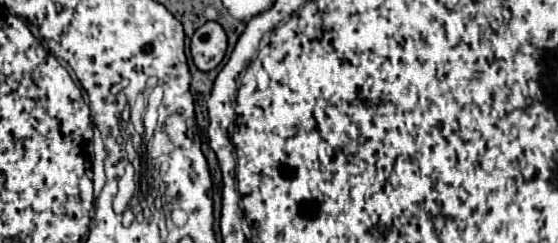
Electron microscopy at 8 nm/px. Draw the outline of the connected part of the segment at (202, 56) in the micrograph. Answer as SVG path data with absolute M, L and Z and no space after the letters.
M206 22L194 32L190 40L192 60L196 68L200 68L202 72L214 70L222 62L226 48L228 48L228 38L218 22Z

